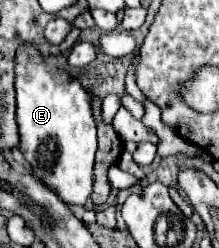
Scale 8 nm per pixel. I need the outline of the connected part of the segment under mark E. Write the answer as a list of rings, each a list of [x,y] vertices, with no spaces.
[[[22,46],[16,56],[16,100],[18,100],[16,122],[20,132],[20,152],[30,162],[32,172],[60,200],[66,200],[66,204],[84,206],[92,194],[92,182],[94,182],[92,170],[97,150],[97,126],[92,118],[90,96],[76,78],[68,76],[68,72],[46,66],[34,48]]]

